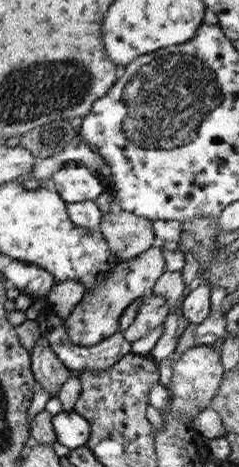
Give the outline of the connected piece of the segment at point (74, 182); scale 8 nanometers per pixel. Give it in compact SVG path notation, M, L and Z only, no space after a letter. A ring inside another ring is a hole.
M67 162L52 178L61 199L69 203L94 201L106 190L103 179L79 162Z

